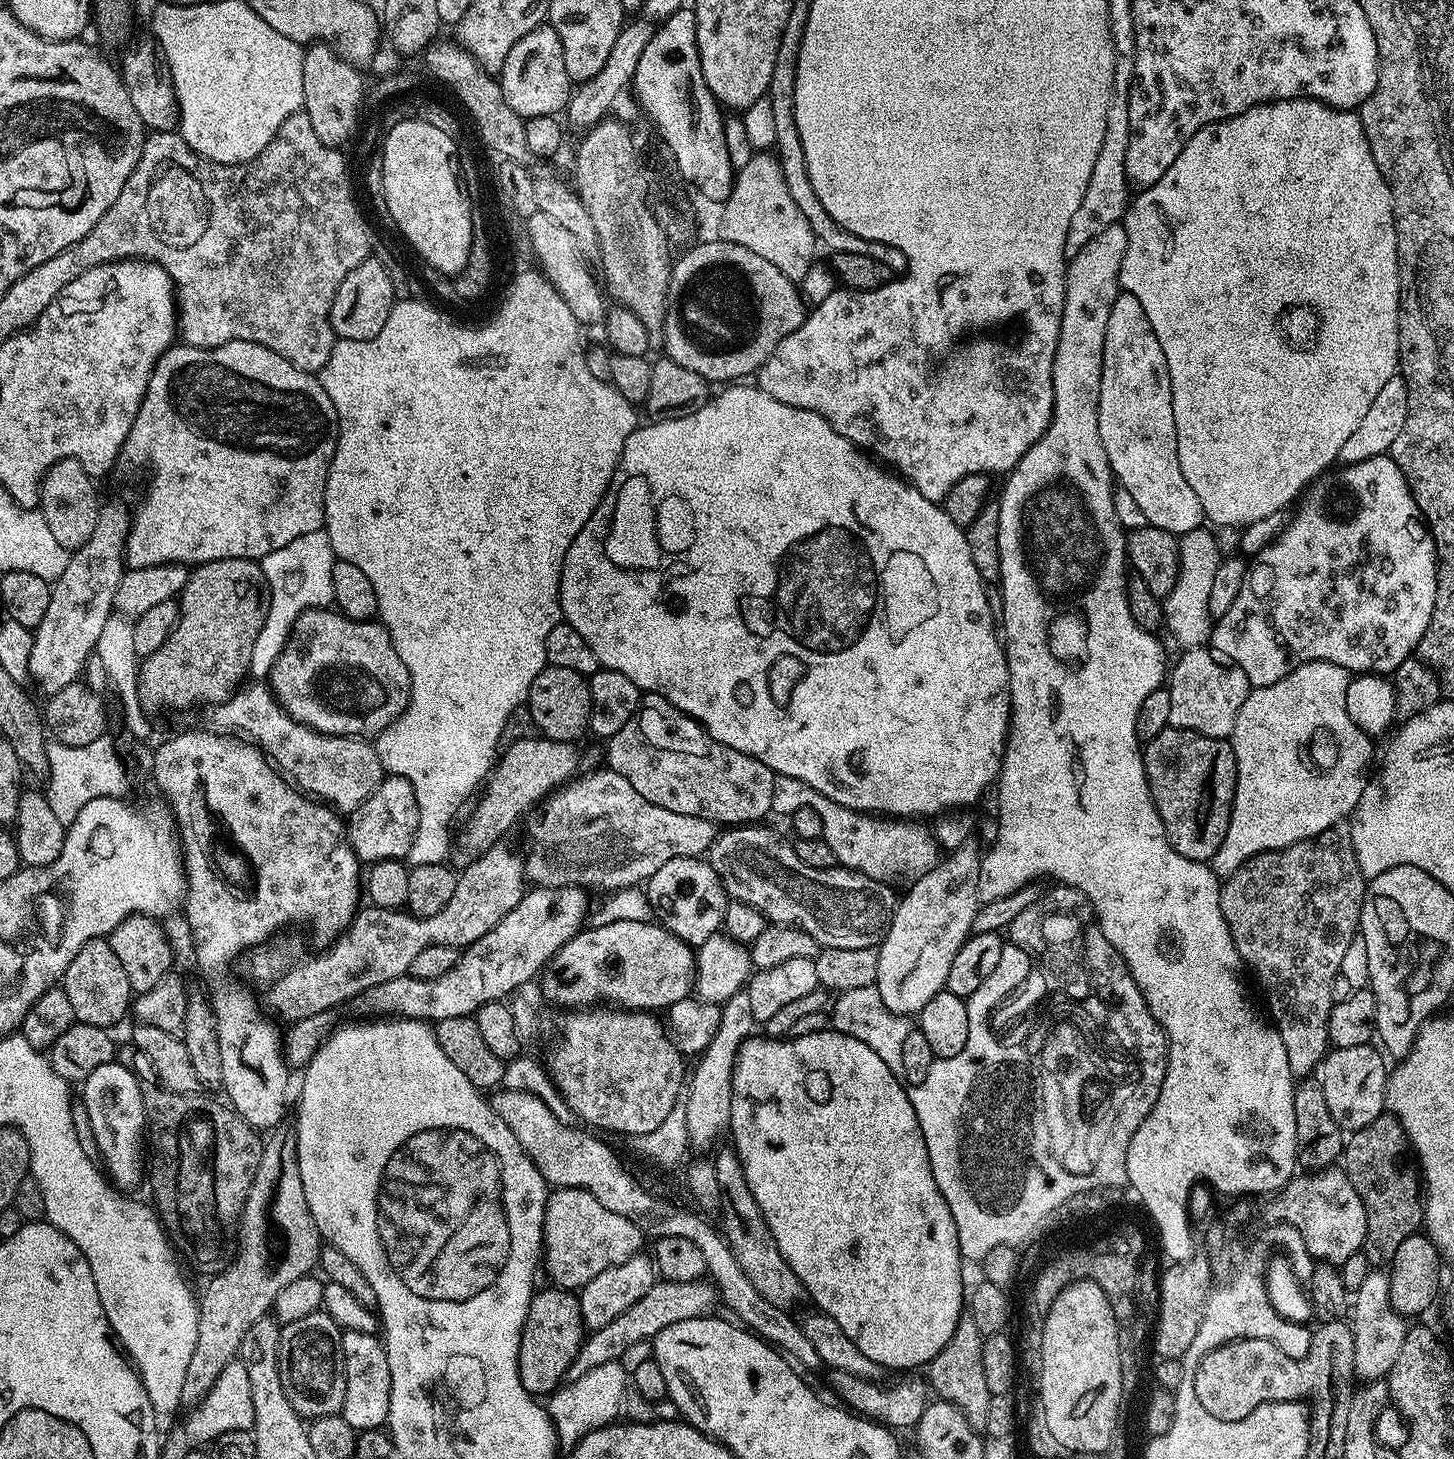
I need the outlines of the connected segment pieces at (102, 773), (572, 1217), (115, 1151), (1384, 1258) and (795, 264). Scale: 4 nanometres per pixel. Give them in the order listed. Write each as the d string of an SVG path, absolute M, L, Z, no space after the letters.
M107 735L100 736L90 746L66 746L55 742L48 746L48 775L46 777L46 795L50 802L50 810L58 817L58 822L70 825L78 818L78 810L86 806L86 802L94 802L94 798L117 798L125 795L128 788L128 772L120 761L120 752L116 744L108 740Z
M556 1188L544 1207L544 1250L542 1264L560 1290L579 1290L602 1270L618 1266L632 1256L641 1255L645 1233L630 1218L606 1210L594 1194L581 1188Z
M112 1061L98 1066L93 1074L83 1081L84 1096L82 1103L87 1108L87 1116L96 1136L99 1157L104 1160L105 1169L113 1185L122 1192L136 1189L143 1176L146 1176L146 1164L142 1162L140 1150L147 1125L147 1112L142 1102L140 1080L121 1062Z
M1381 1114L1370 1122L1370 1126L1362 1126L1362 1130L1351 1133L1343 1145L1342 1167L1354 1190L1358 1190L1358 1198L1362 1198L1366 1210L1366 1238L1362 1251L1372 1266L1391 1265L1394 1254L1398 1254L1398 1246L1421 1231L1426 1211L1422 1203L1422 1176L1414 1163L1414 1153L1402 1122L1391 1114Z
M764 150L757 151L750 158L750 162L746 162L746 166L738 170L732 192L723 203L725 213L722 215L720 239L729 240L738 246L746 246L750 250L754 250L754 254L758 254L760 257L766 258L766 262L778 266L778 270L782 270L782 274L786 274L786 278L797 282L806 278L806 270L810 270L810 266L817 259L818 241L814 230L810 230L810 222L806 222L806 214L802 214L802 210L798 210L794 198L790 198L790 190L786 190L786 178L782 178L780 161L775 155Z

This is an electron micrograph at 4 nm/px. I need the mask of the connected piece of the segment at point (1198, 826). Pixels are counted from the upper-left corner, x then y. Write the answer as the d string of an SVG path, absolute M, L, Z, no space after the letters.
M1169 726L1162 730L1162 734L1158 734L1158 738L1147 741L1142 751L1150 794L1174 850L1182 854L1182 858L1211 861L1212 856L1218 854L1218 846L1222 846L1222 838L1226 838L1232 799L1236 793L1236 759L1231 743L1219 736L1207 736L1194 730Z

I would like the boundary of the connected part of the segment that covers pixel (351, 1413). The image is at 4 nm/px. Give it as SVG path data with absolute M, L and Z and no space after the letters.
M344 1332L340 1338L340 1349L344 1359L344 1377L346 1378L346 1398L342 1415L344 1421L357 1433L380 1430L388 1423L390 1414L390 1362L384 1349L383 1339L379 1335Z

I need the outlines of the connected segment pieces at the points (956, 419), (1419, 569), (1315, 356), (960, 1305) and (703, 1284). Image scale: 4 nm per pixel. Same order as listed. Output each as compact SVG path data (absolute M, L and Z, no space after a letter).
M946 250L944 256L918 256L912 260L912 276L908 276L904 284L892 284L892 288L884 288L884 292L872 292L872 296L830 296L815 305L805 315L802 326L782 338L774 354L770 354L768 361L760 367L758 387L770 394L770 398L786 402L786 406L810 410L826 418L826 422L830 422L830 426L851 444L873 457L881 456L885 465L893 464L897 468L895 471L927 500L943 501L954 482L963 476L979 472L1011 472L1022 454L1026 454L1026 450L1030 450L1048 429L1054 406L1052 371L1062 326L1067 273L1067 259L1063 262L1012 260L1004 250Z
M1391 455L1366 458L1366 462L1350 464L1339 469L1340 485L1328 492L1328 497L1321 502L1316 496L1305 495L1304 505L1296 512L1296 517L1285 523L1284 531L1267 544L1260 552L1256 553L1248 573L1240 580L1240 589L1236 597L1228 604L1224 613L1219 613L1218 619L1212 625L1210 644L1225 661L1231 662L1235 667L1246 674L1252 688L1270 686L1286 674L1290 674L1298 666L1315 660L1334 662L1338 666L1348 669L1352 674L1392 674L1402 662L1409 659L1419 649L1420 640L1432 621L1434 602L1436 601L1436 544L1432 534L1424 523L1419 508L1416 507L1412 492L1408 488L1402 470L1393 462Z
M1301 98L1298 100L1273 100L1270 104L1259 104L1237 116L1219 120L1216 124L1208 124L1202 130L1195 132L1186 142L1182 154L1174 158L1170 170L1158 178L1156 184L1143 189L1140 197L1133 199L1128 205L1122 221L1128 241L1126 254L1122 258L1120 267L1120 287L1125 292L1134 294L1138 302L1142 302L1142 310L1146 310L1146 318L1150 318L1150 326L1154 326L1154 334L1158 334L1158 346L1162 346L1162 354L1166 354L1166 366L1170 370L1172 379L1172 401L1174 402L1174 430L1178 438L1178 466L1182 466L1182 478L1190 482L1190 490L1198 494L1198 502L1202 502L1205 517L1224 528L1243 530L1249 524L1258 522L1258 518L1270 518L1270 514L1284 512L1287 504L1299 497L1305 491L1304 487L1315 476L1320 476L1333 463L1339 461L1343 444L1350 439L1350 434L1362 426L1362 417L1370 411L1374 398L1390 382L1390 378L1397 375L1400 368L1400 267L1396 253L1396 219L1392 213L1392 192L1388 183L1382 178L1378 166L1374 162L1374 154L1368 145L1366 134L1362 130L1359 115L1352 110L1331 108L1318 100Z
M825 1030L807 1034L806 1037L794 1038L793 1040L787 1038L756 1039L749 1038L745 1040L736 1055L736 1065L732 1071L732 1105L730 1106L728 1123L730 1125L730 1136L732 1132L733 1141L731 1140L731 1143L734 1145L737 1154L740 1155L740 1161L746 1174L746 1182L762 1210L764 1220L770 1228L770 1234L774 1234L774 1242L778 1246L782 1258L788 1263L790 1270L794 1270L794 1274L798 1274L805 1293L809 1297L812 1295L812 1300L816 1303L813 1305L819 1311L825 1312L830 1318L834 1318L834 1322L838 1322L842 1334L846 1334L846 1338L850 1338L850 1342L854 1342L854 1346L858 1346L858 1350L862 1350L862 1354L866 1354L866 1358L870 1358L870 1362L878 1362L881 1368L885 1370L891 1370L891 1368L900 1368L896 1370L916 1370L919 1369L916 1368L919 1364L921 1366L931 1364L934 1357L942 1350L942 1346L946 1346L946 1342L950 1342L961 1315L965 1311L966 1288L964 1292L964 1276L960 1273L962 1257L960 1255L960 1247L958 1246L958 1230L954 1226L954 1218L950 1214L950 1206L946 1206L946 1198L942 1198L942 1190L938 1190L938 1182L934 1182L934 1174L930 1170L930 1158L926 1154L926 1138L922 1138L922 1126L918 1126L918 1114L914 1114L914 1106L908 1097L908 1088L902 1083L901 1077L893 1065L884 1061L874 1049L866 1046L866 1043L860 1042L858 1038L847 1036L846 1033Z
M657 1279L651 1290L638 1298L638 1302L630 1306L630 1310L622 1310L622 1314L618 1314L614 1322L606 1322L606 1326L587 1333L584 1343L580 1345L580 1353L576 1355L576 1361L570 1366L567 1379L576 1380L594 1367L602 1366L604 1362L619 1361L620 1356L630 1350L630 1346L651 1341L659 1332L666 1330L666 1326L674 1326L674 1322L682 1322L686 1318L696 1320L700 1316L709 1315L715 1309L712 1307L716 1300L718 1304L718 1289L707 1279L694 1282Z

